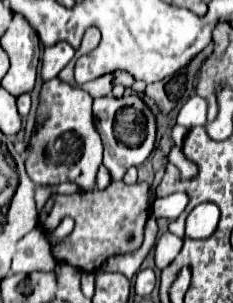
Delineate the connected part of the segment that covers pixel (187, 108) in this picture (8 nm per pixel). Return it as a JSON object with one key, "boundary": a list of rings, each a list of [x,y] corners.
{"boundary":[[[195,95],[192,100],[188,100],[178,114],[178,124],[184,128],[194,128],[194,126],[204,126],[207,124],[208,103],[204,98]]]}

